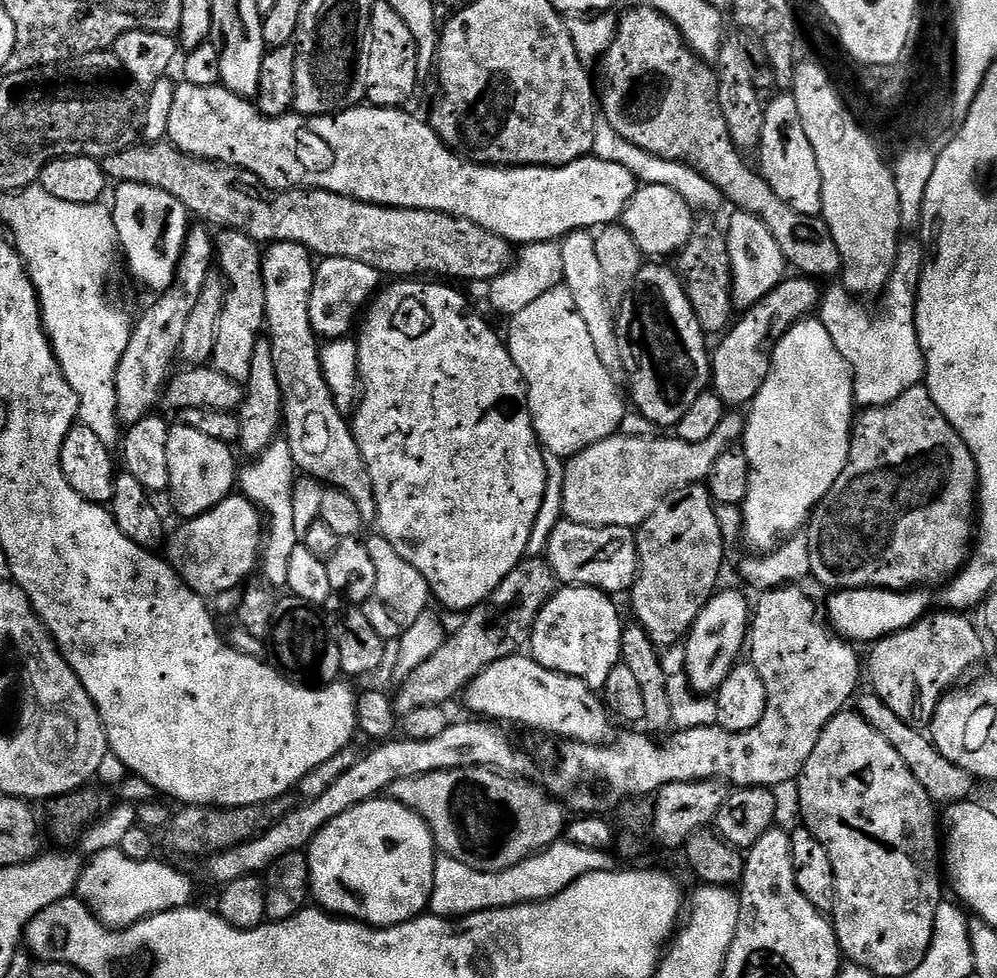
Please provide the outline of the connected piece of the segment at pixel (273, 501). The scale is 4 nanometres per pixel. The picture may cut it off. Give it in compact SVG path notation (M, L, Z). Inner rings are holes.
M272 446L267 451L261 453L258 458L252 458L247 461L248 465L241 467L238 472L238 488L239 491L251 500L261 513L266 517L266 547L262 552L262 572L268 575L267 583L272 586L286 585L286 565L290 562L290 554L294 554L294 550L298 547L298 532L296 536L296 504L292 501L292 487L296 484L298 471L295 463L292 461L291 454L287 447Z

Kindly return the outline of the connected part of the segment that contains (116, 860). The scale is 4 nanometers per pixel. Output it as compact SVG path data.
M119 848L102 850L91 857L80 871L75 895L87 903L93 916L106 928L128 928L159 912L187 908L193 903L192 880L184 872L163 864L159 858L126 858Z

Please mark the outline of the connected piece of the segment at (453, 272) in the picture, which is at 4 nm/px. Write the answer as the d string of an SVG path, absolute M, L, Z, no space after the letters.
M140 142L131 148L115 152L112 156L104 157L103 161L104 174L109 181L116 184L145 184L146 186L154 186L158 190L166 190L166 194L170 194L174 198L178 198L178 202L182 202L182 206L193 217L201 216L205 220L203 223L217 224L215 227L220 230L235 230L246 234L251 240L259 242L261 245L270 244L301 244L309 253L317 252L317 257L337 256L338 258L354 258L358 262L366 262L366 266L374 266L374 270L378 270L388 278L416 278L419 272L433 272L433 277L447 278L452 282L460 282L456 280L484 280L491 282L496 276L500 276L507 271L514 263L514 248L507 240L503 240L501 236L493 232L482 230L480 226L463 220L457 216L451 216L445 212L435 212L434 210L418 210L417 208L383 208L380 204L367 204L361 200L354 200L350 196L339 196L333 192L327 192L321 188L294 188L291 190L277 190L268 188L265 184L261 184L260 179L254 174L250 174L245 168L233 168L230 164L218 164L214 160L202 160L198 156L186 156L178 151L171 142Z

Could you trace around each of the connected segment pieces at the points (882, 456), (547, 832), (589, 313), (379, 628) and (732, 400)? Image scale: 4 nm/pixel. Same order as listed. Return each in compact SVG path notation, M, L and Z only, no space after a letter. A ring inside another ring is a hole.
M917 386L906 390L898 398L894 398L894 402L859 413L852 430L852 445L846 466L842 474L838 474L838 482L834 482L830 494L824 496L824 501L817 506L816 511L810 517L810 527L807 532L809 531L808 540L812 543L812 553L807 553L806 560L810 565L810 572L812 568L813 574L816 575L817 582L825 584L828 590L846 588L889 588L891 592L932 590L935 589L935 584L947 585L949 579L967 564L970 549L974 544L974 517L977 512L976 460L973 459L972 452L964 445L964 440L952 429L950 422L942 414L942 410L938 410L934 398L930 398L928 389Z
M455 768L414 778L402 778L402 782L392 784L390 796L411 812L417 812L428 823L432 841L443 855L483 872L501 872L510 870L510 866L518 866L518 862L549 848L566 832L565 805L545 789L544 793L542 789L528 783L532 782L521 782L490 768Z
M588 230L571 232L563 237L561 250L564 271L562 284L573 294L578 314L582 316L582 321L590 332L591 341L594 342L594 348L602 363L609 370L615 369L620 364L620 337L618 327L616 328L615 322L612 321L612 312L608 309L608 296L604 293L606 281L602 274L602 266L598 263L596 236Z
M376 538L368 544L370 554L374 558L376 567L376 581L372 597L362 605L362 612L368 619L368 624L381 636L384 642L399 641L400 635L414 622L414 618L425 611L430 593L423 578L416 574L413 568L400 557L390 546L390 542L383 538Z
M786 278L776 287L773 292L766 294L753 308L747 309L740 321L737 319L719 337L720 345L715 345L710 356L710 384L717 394L722 398L725 406L732 404L751 405L753 398L762 390L762 382L768 376L768 370L772 362L772 351L776 343L789 332L799 320L811 317L819 309L822 299L822 288L819 288L817 281L812 278Z

